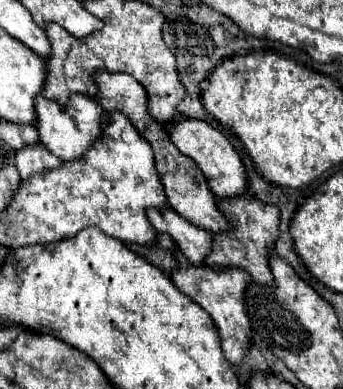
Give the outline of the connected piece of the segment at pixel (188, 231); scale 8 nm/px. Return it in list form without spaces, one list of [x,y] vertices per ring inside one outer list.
[[[171,207],[163,209],[149,209],[147,217],[155,231],[171,235],[179,251],[193,263],[203,265],[207,253],[211,251],[211,233],[191,225],[185,217],[175,213]]]

